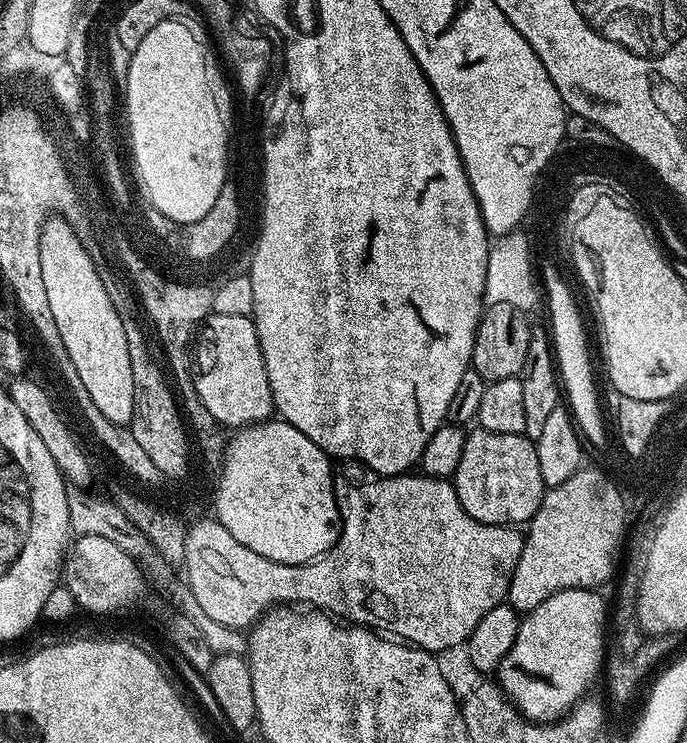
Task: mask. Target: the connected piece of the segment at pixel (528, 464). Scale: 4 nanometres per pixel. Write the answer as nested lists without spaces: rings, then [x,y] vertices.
[[[479,426],[473,427],[464,437],[462,462],[454,477],[456,493],[470,518],[483,524],[524,526],[540,508],[546,491],[542,482],[542,470],[538,470],[538,454],[533,441],[523,434],[498,434]]]

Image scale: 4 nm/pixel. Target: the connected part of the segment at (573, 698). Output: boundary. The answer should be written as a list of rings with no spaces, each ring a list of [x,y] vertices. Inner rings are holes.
[[[571,588],[570,590],[562,590],[558,594],[554,594],[550,598],[546,598],[546,602],[542,602],[542,606],[538,606],[533,612],[527,613],[520,621],[520,629],[518,630],[518,638],[514,638],[514,646],[510,646],[510,654],[506,654],[506,658],[500,664],[498,669],[498,683],[504,689],[505,696],[524,713],[525,717],[537,722],[554,722],[558,720],[565,712],[571,709],[577,700],[581,699],[589,691],[588,686],[592,679],[596,676],[596,671],[601,671],[602,661],[605,659],[604,652],[604,619],[609,619],[610,612],[604,609],[604,600],[600,597],[599,591],[590,588]]]

